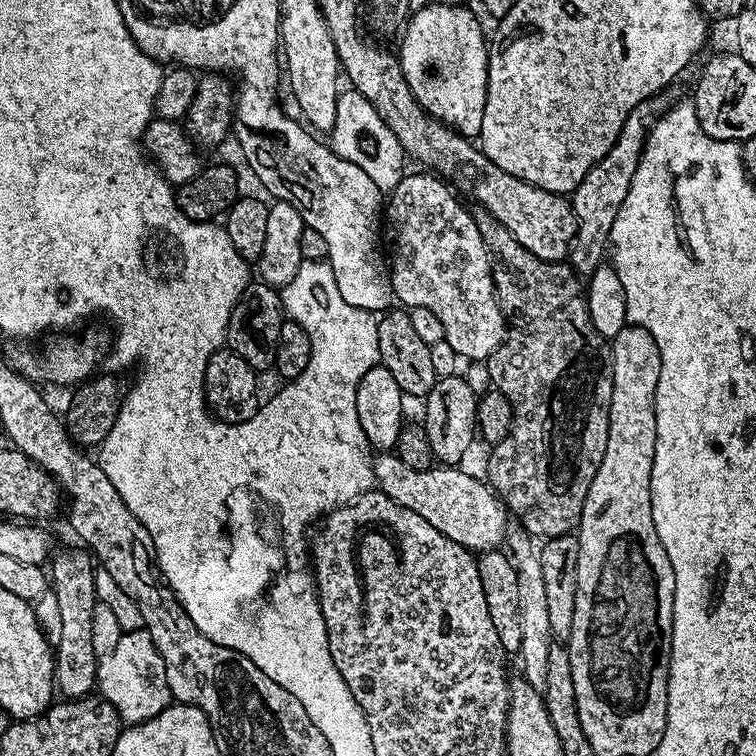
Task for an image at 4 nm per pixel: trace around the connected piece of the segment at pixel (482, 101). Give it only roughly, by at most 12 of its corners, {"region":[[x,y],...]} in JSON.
{"region":[[456,4],[411,13],[414,98],[465,138],[486,111],[489,41]]}

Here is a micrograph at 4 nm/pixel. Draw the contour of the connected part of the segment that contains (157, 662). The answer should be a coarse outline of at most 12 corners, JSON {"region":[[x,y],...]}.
{"region":[[147,631],[125,632],[96,671],[125,725],[173,703]]}

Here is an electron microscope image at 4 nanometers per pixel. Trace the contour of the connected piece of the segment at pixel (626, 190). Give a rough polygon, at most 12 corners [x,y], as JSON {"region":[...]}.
{"region":[[673,103],[634,106],[612,149],[570,193],[576,238],[570,264],[591,274],[649,131]]}

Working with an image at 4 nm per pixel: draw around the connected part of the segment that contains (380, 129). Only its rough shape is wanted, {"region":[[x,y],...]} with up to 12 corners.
{"region":[[341,91],[330,147],[381,193],[404,147],[361,92]]}

